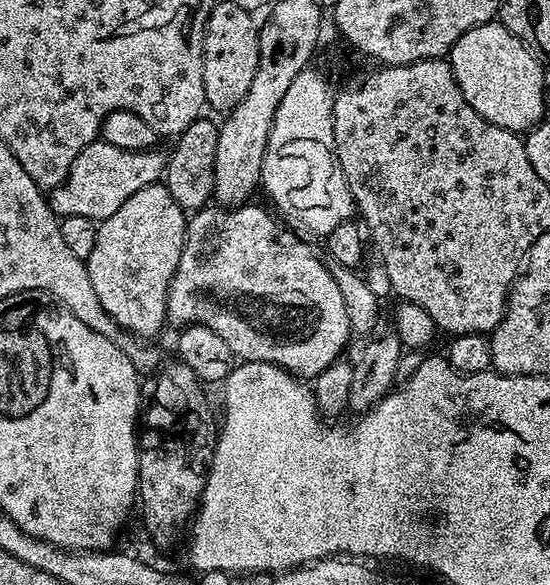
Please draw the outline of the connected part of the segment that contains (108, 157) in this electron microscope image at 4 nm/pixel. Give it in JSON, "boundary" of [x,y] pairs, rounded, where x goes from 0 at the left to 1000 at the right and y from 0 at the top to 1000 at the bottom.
{"boundary":[[[175,239],[164,243],[144,265],[131,274],[120,308],[91,326],[93,361],[109,374],[125,369],[162,369],[185,376],[205,369],[242,328],[256,321],[280,318],[298,303],[304,289],[304,263],[289,253],[271,256],[229,256],[205,253],[205,246]]]}

